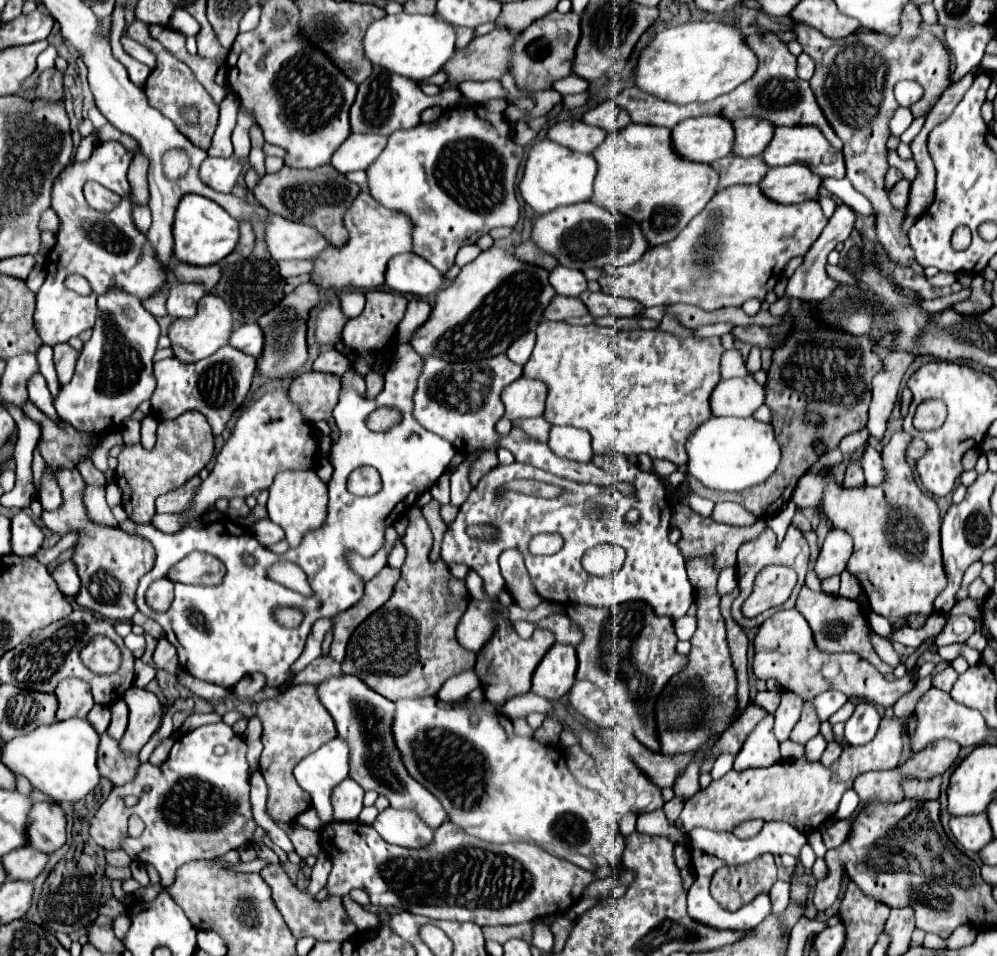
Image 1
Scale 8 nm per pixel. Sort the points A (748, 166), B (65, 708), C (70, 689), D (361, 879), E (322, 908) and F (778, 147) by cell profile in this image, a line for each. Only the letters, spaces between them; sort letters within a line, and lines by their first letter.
A
B C
D
E
F

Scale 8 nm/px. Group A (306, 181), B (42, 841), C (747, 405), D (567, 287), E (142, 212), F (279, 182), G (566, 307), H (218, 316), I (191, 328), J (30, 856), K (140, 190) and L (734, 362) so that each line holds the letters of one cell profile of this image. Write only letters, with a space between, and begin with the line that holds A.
A F
B
C
D
E
G
H I
J
K
L

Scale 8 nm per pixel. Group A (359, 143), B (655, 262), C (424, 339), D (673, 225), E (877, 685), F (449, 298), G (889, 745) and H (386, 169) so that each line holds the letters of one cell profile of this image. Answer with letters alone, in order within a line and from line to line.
A
B
C F
D
E
G
H

